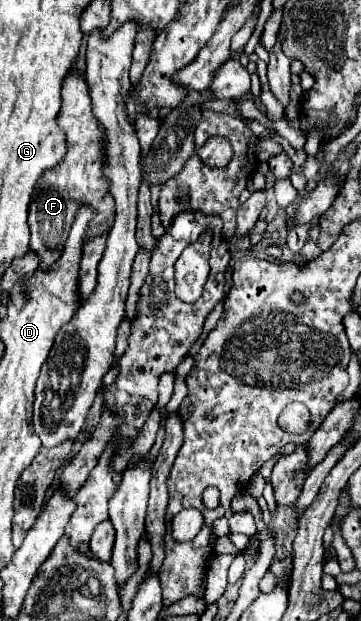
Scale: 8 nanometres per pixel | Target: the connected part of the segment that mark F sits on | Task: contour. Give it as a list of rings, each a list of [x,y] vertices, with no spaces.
[[[70,71],[62,85],[62,109],[56,117],[58,127],[66,135],[68,153],[56,169],[44,173],[34,187],[30,209],[28,209],[28,225],[30,225],[30,249],[40,259],[40,269],[52,267],[64,251],[66,237],[70,233],[70,225],[82,205],[88,205],[98,211],[98,215],[88,225],[88,241],[92,237],[102,235],[104,231],[112,229],[114,223],[114,201],[108,193],[106,177],[102,175],[102,149],[100,149],[100,127],[92,117],[88,85],[78,73]]]

